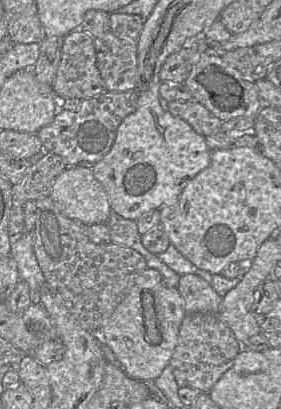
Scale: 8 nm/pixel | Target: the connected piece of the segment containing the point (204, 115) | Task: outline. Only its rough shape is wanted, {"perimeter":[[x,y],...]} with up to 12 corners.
{"perimeter":[[167,101],[169,113],[204,137],[223,121],[197,101]]}

